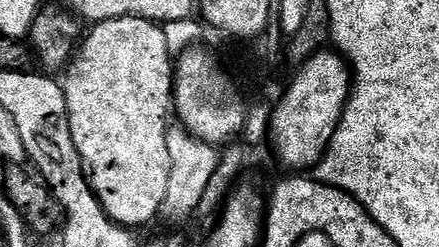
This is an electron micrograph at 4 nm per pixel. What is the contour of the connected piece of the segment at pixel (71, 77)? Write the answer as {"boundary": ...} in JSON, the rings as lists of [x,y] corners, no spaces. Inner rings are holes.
{"boundary":[[[120,17],[119,19],[109,19],[103,23],[95,23],[89,28],[90,32],[85,32],[80,46],[75,50],[68,66],[65,68],[64,90],[66,93],[66,120],[70,123],[72,141],[82,158],[83,172],[88,176],[90,188],[94,190],[94,195],[98,198],[98,204],[104,209],[104,213],[119,227],[129,227],[139,229],[145,223],[153,221],[162,211],[162,202],[168,193],[168,141],[166,133],[168,122],[166,118],[172,115],[172,100],[174,97],[174,63],[172,53],[168,49],[166,40],[167,32],[159,24],[147,19],[137,19],[136,17]]]}

